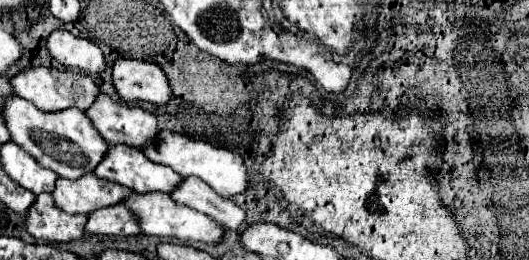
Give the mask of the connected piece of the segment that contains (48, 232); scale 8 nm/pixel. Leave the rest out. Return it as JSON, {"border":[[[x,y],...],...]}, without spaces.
{"border":[[[43,193],[37,197],[35,205],[25,217],[27,231],[51,243],[69,243],[73,239],[81,239],[85,235],[87,215],[69,215],[55,207],[51,195]]]}

